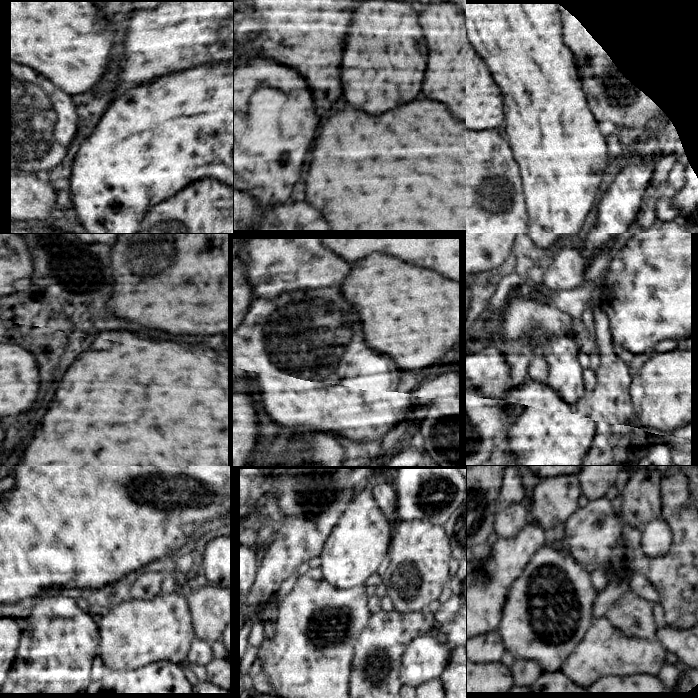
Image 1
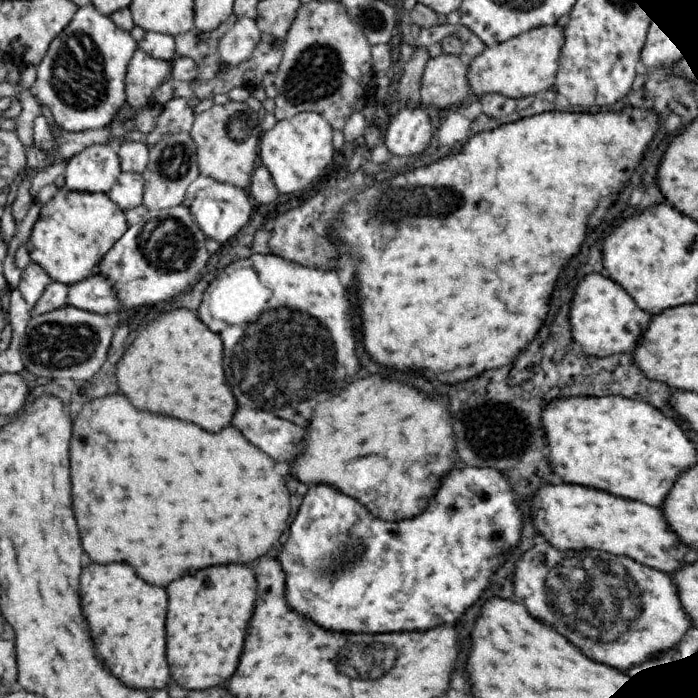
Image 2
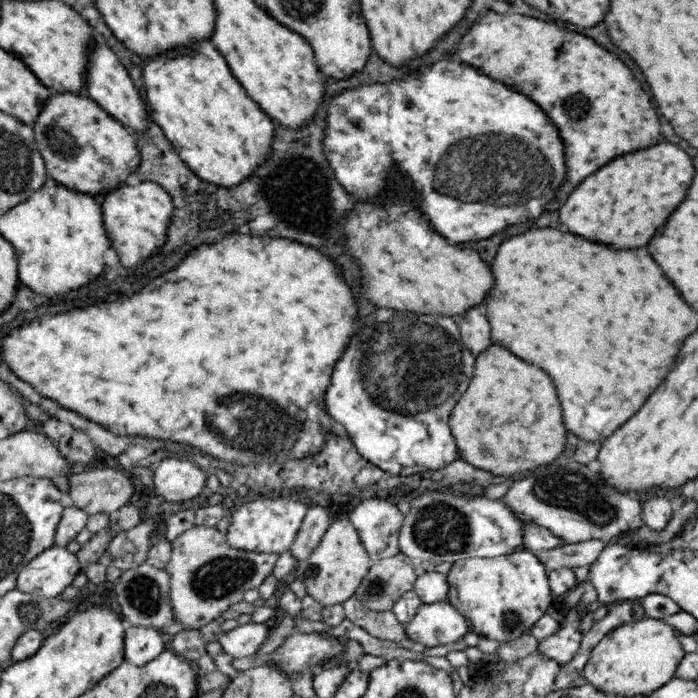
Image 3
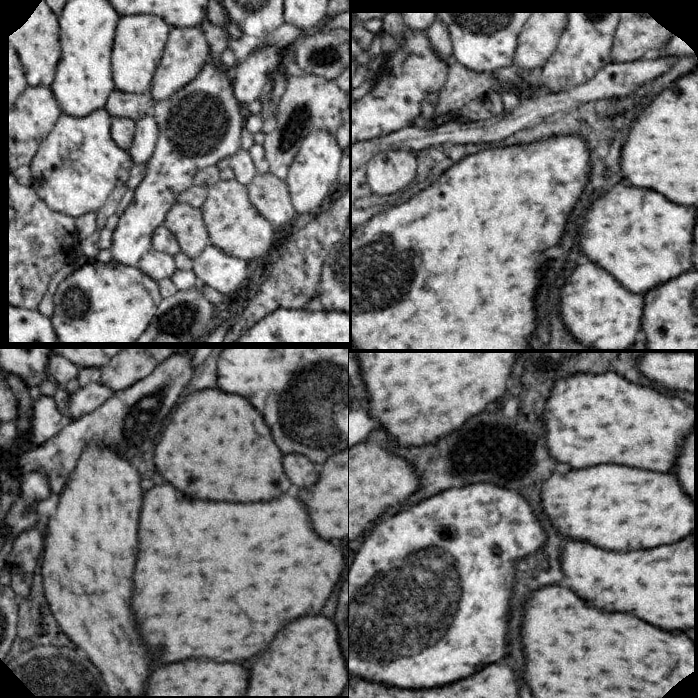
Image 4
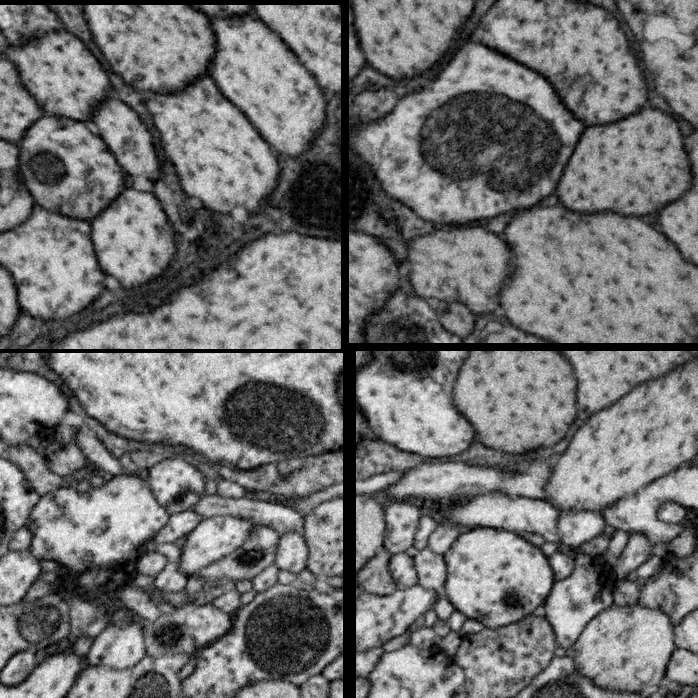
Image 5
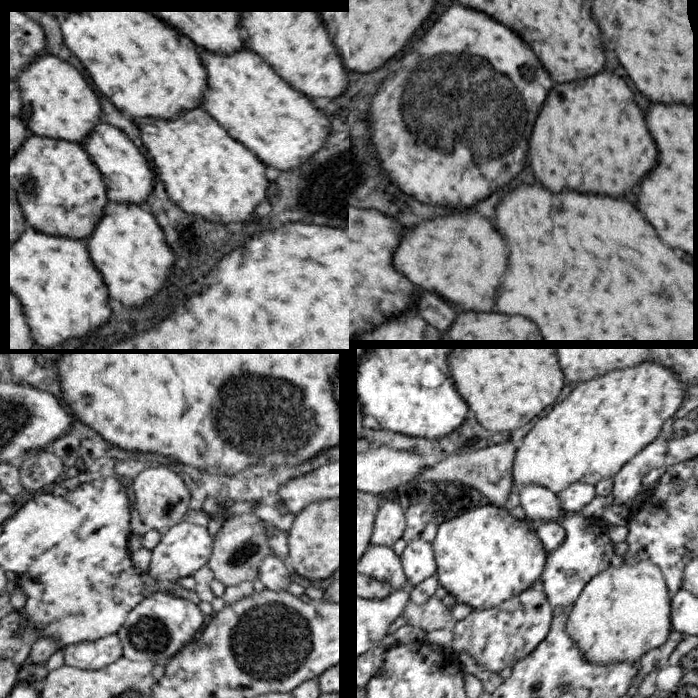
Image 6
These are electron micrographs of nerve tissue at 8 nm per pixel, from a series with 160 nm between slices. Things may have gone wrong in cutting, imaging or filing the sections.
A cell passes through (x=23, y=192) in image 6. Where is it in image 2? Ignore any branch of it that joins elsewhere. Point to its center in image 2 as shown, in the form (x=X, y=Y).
(x=688, y=348)

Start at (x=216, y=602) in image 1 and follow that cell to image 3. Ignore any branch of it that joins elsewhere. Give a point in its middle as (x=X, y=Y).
(x=105, y=490)

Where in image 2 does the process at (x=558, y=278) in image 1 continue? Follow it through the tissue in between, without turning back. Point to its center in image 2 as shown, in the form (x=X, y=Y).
(x=7, y=392)

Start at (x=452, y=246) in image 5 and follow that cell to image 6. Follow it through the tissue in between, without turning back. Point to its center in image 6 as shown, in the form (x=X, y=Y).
(x=463, y=260)

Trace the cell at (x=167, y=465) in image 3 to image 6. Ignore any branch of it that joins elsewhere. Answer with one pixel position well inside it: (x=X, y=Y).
(x=161, y=498)

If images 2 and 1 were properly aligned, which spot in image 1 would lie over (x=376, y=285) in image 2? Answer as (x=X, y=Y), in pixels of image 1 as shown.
(x=259, y=421)

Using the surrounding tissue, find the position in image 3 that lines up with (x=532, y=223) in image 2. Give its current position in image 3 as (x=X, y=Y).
(x=125, y=324)

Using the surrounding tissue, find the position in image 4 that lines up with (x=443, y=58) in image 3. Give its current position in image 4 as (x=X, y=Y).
(x=533, y=637)

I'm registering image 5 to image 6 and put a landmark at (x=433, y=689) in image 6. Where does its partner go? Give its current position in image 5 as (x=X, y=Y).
(x=436, y=697)

